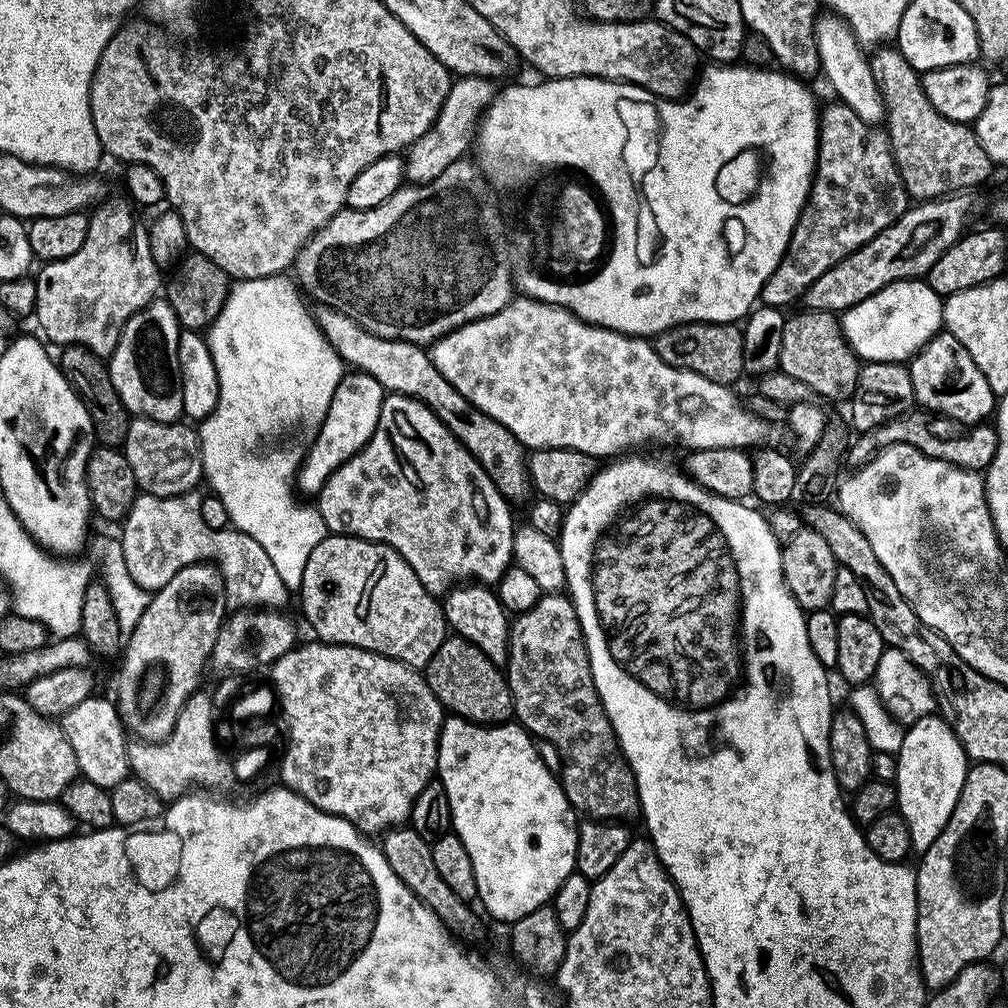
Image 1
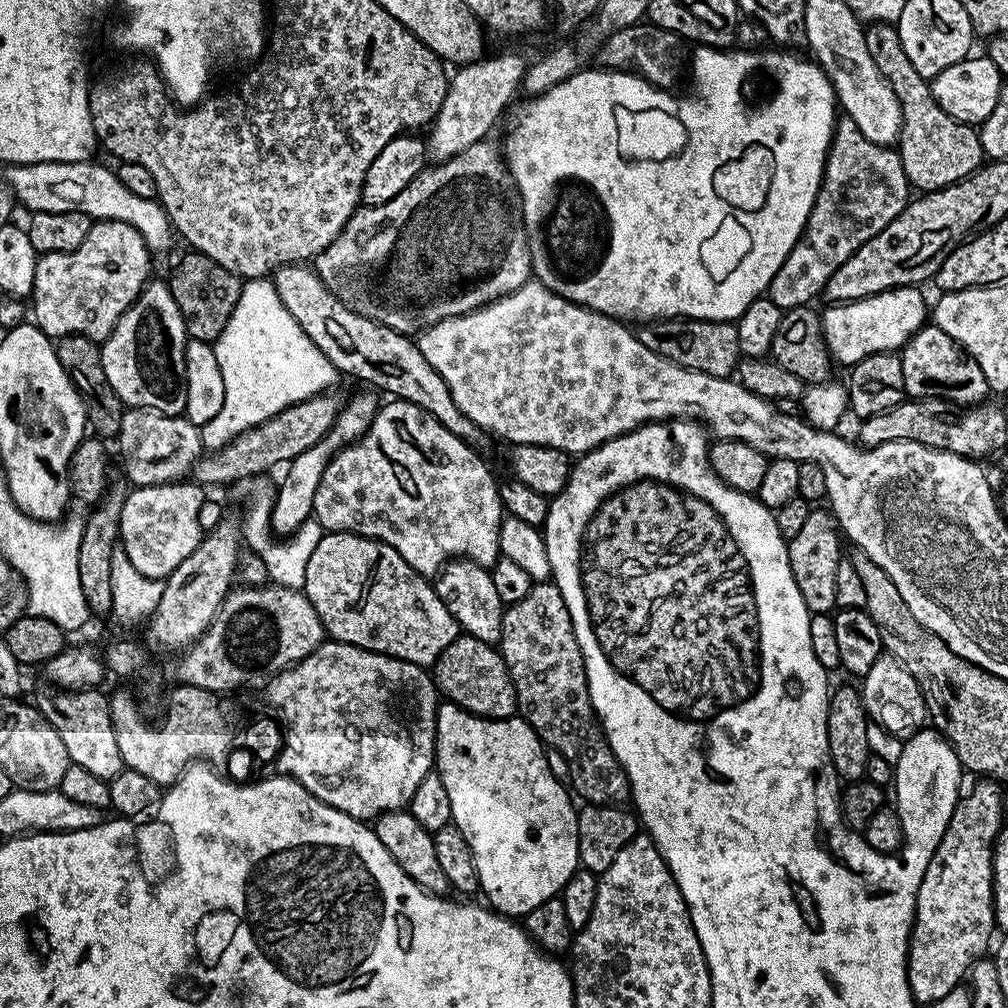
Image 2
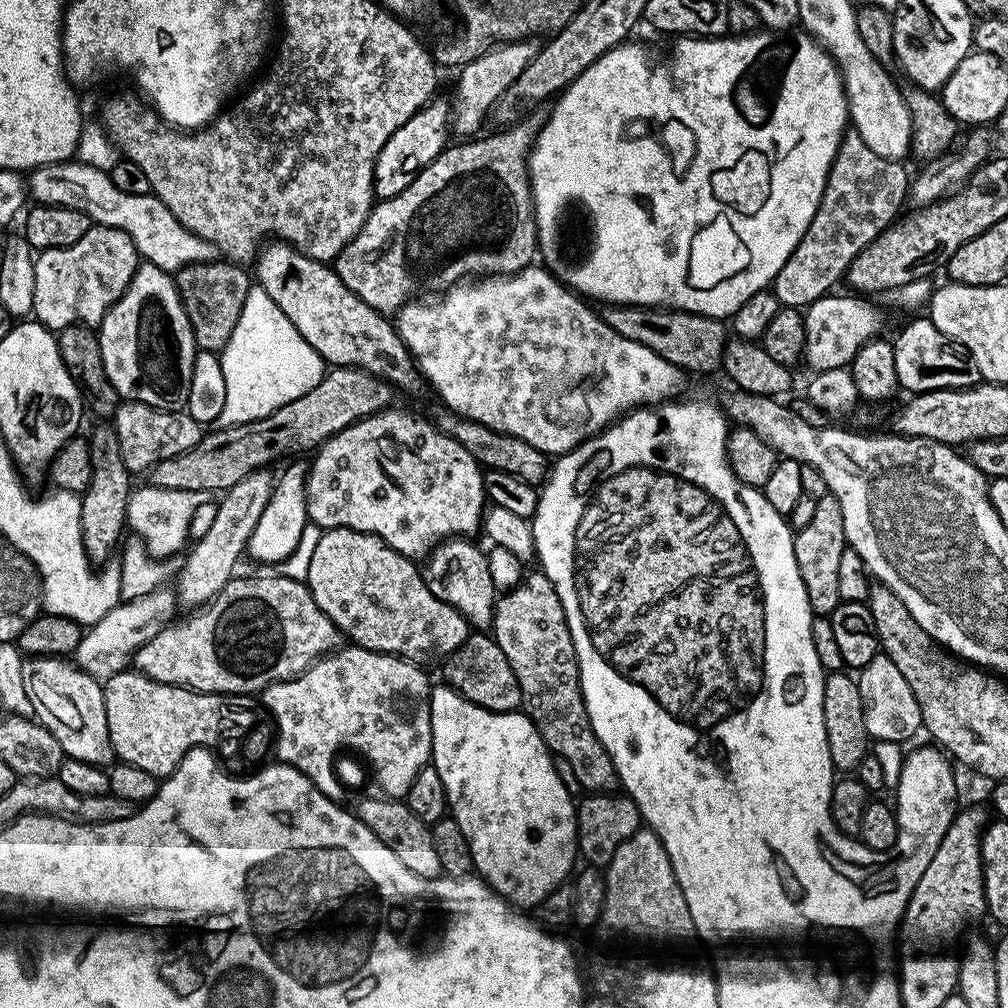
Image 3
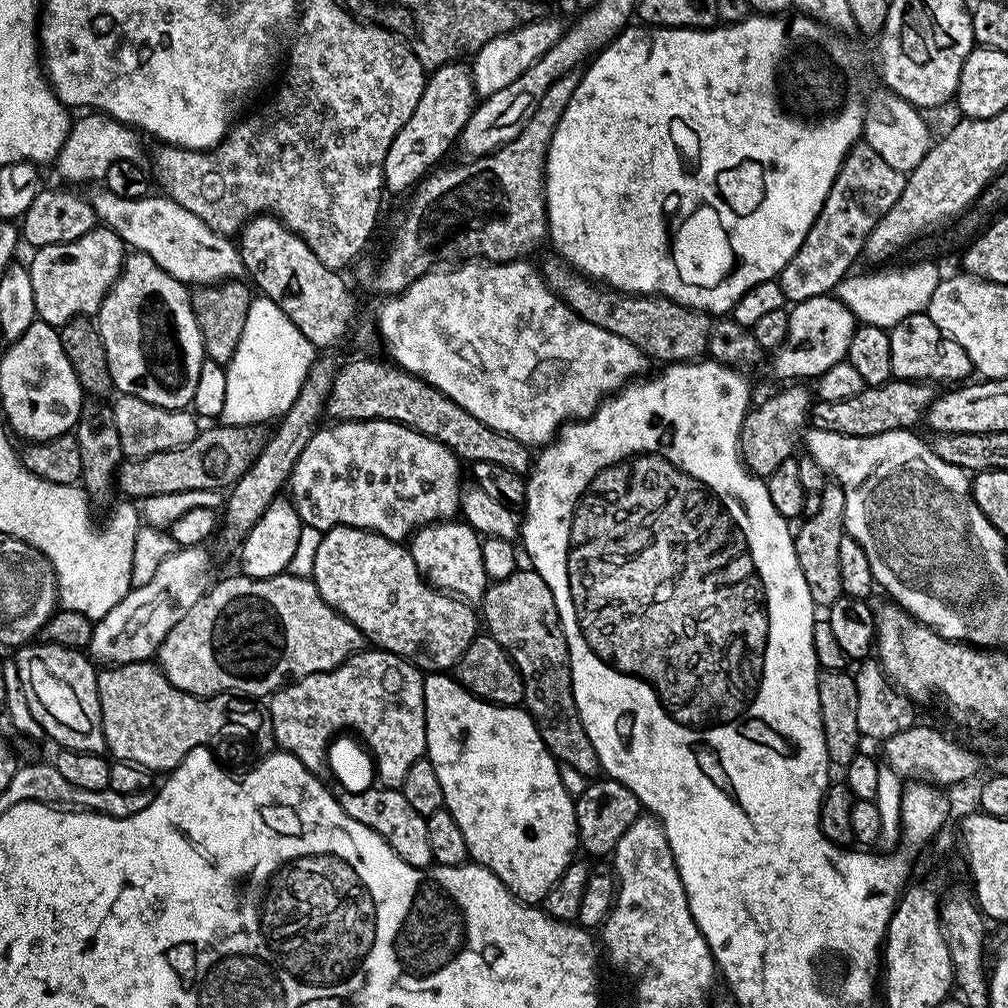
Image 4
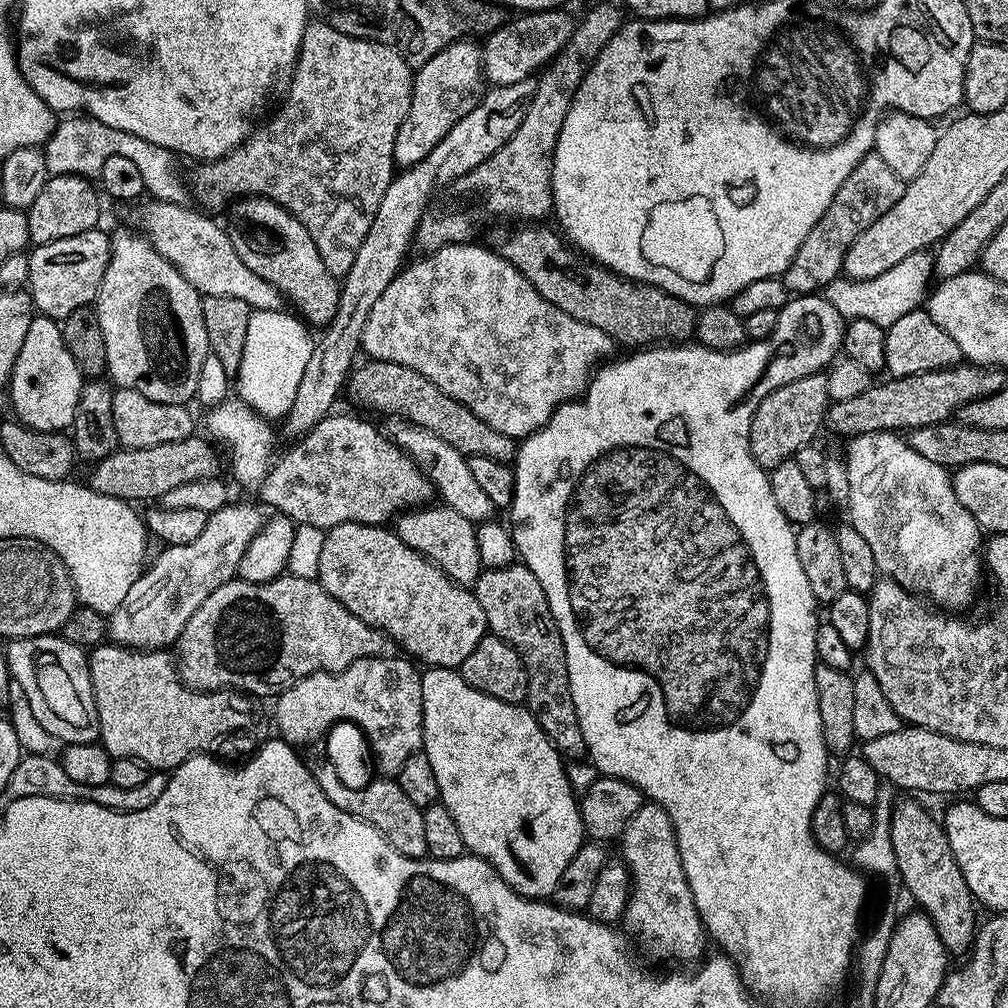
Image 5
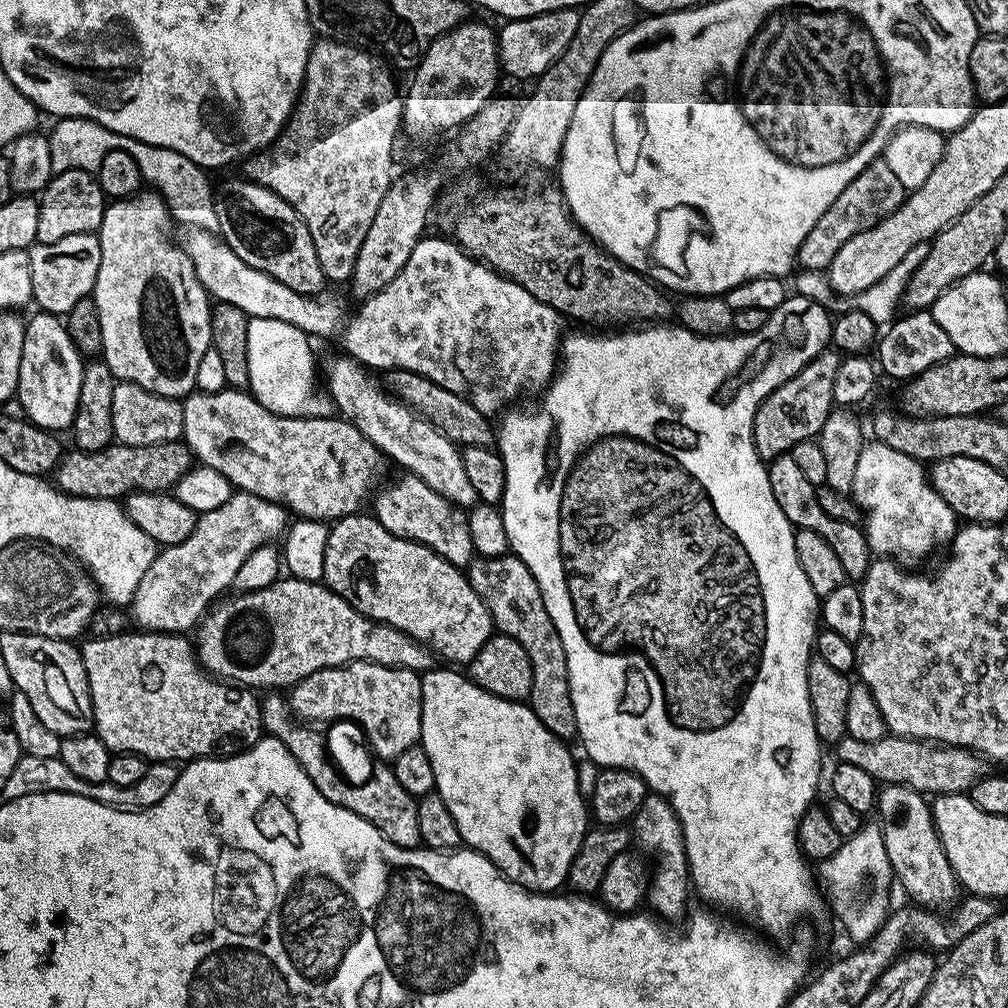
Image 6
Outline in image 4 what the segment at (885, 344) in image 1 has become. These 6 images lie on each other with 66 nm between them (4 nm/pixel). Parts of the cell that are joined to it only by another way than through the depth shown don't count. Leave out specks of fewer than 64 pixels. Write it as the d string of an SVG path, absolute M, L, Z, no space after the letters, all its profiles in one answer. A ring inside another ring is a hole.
M829 294L810 298L801 304L792 304L788 312L788 333L784 343L775 349L772 368L784 382L800 382L803 376L818 378L830 366L848 355L850 338L855 334L858 321L842 301Z

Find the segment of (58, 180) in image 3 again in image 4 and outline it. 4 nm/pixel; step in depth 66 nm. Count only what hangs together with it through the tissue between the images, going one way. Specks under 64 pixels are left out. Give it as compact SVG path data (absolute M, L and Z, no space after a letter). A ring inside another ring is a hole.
M107 190L91 193L92 208L103 227L112 228L129 249L144 252L166 274L180 280L186 286L212 285L245 275L239 247L229 237L214 231L202 218L182 210L163 194L149 194L142 198L118 198Z

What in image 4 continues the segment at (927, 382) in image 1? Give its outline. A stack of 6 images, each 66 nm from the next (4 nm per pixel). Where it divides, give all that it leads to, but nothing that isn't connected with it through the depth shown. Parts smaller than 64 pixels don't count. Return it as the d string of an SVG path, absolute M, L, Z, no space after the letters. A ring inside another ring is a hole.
M927 311L911 314L903 318L889 331L890 366L892 374L898 380L937 382L936 380L952 380L948 382L964 382L973 375L974 369L970 362L970 354L954 342L931 320Z

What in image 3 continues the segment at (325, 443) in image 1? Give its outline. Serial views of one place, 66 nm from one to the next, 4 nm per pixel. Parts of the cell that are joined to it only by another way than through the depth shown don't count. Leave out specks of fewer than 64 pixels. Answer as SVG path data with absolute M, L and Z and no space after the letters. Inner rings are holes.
M296 458L292 465L281 476L277 475L270 494L270 502L266 502L266 510L262 510L262 518L258 518L258 526L254 526L254 534L250 534L250 542L246 553L247 559L257 560L260 564L278 566L294 550L298 550L298 541L302 538L302 530L310 527L306 510L306 482L308 481L308 464Z

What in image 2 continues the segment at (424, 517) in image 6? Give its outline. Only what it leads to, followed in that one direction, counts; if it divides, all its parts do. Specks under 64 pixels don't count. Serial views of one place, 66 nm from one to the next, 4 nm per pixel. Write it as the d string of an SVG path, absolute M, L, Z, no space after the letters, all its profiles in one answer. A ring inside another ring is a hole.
M456 558L440 569L434 580L434 587L438 598L442 598L450 614L454 614L454 618L460 623L461 633L493 646L499 645L506 606L502 598L498 598L498 589L494 586L494 578L489 569L475 564L473 560Z

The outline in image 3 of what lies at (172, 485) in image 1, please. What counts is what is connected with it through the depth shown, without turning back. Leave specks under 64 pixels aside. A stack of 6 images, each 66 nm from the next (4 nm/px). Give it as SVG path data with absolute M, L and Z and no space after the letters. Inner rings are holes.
M124 400L121 403L114 417L114 427L122 450L122 462L126 462L129 474L151 473L158 462L166 462L166 458L186 454L191 448L198 446L202 435L202 425L188 416L187 411L171 412L146 406L146 402L137 400Z

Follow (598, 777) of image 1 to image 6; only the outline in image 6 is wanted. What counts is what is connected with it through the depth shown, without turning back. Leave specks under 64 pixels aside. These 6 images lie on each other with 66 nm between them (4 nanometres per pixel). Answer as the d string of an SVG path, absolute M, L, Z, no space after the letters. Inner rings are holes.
M514 554L503 556L476 556L469 562L466 575L470 586L474 586L474 594L482 598L486 610L492 615L495 631L502 636L514 638L530 654L530 666L534 670L534 686L530 690L527 703L532 713L559 740L572 742L577 739L576 719L574 718L574 702L570 698L570 678L566 650L562 646L562 638L558 638L558 630L546 610L546 602L542 598L542 590L530 574L526 562L522 562Z

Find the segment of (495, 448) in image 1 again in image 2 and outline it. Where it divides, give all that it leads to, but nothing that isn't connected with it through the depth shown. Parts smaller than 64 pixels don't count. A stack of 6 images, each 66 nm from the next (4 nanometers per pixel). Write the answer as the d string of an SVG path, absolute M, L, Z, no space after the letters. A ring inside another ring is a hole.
M307 263L284 264L277 268L274 273L274 283L282 306L286 310L290 310L294 322L298 322L298 326L302 326L302 330L308 335L310 342L314 342L314 346L318 346L318 350L322 350L322 354L326 354L328 361L336 367L337 373L344 375L345 372L346 375L353 376L356 380L369 380L373 384L369 384L373 389L379 390L381 393L383 393L382 391L389 392L387 394L389 397L405 400L426 410L431 416L438 418L438 422L442 422L442 426L446 426L446 430L450 430L450 434L462 438L468 444L480 446L480 443L486 439L484 429L479 428L474 422L470 422L470 418L466 418L466 414L462 414L462 410L458 410L458 402L454 402L446 382L442 382L442 374L438 374L438 370L434 370L434 366L430 366L430 362L426 362L426 358L422 358L420 345L411 335L390 330L370 318L358 314L353 308L347 308L337 298L336 293L330 291L320 281L320 276Z

